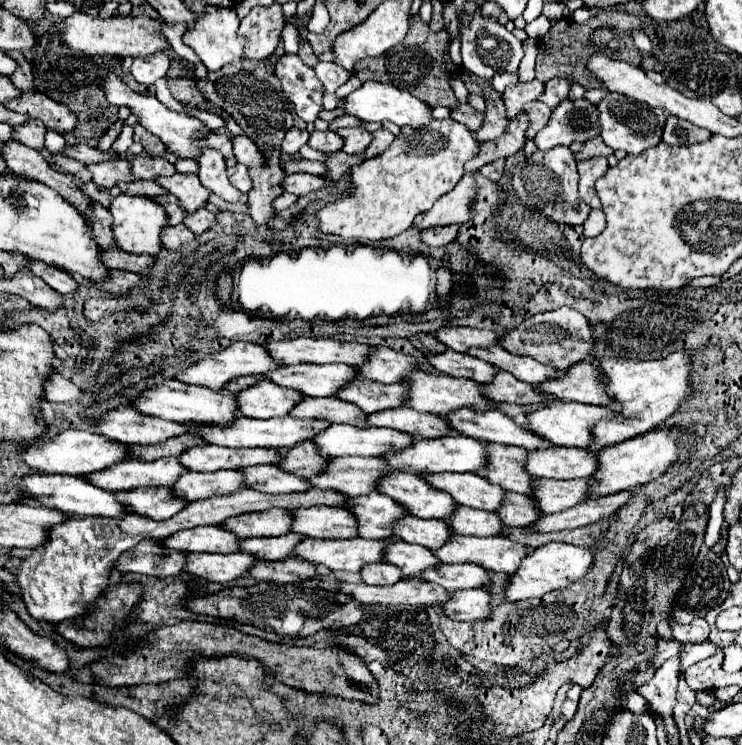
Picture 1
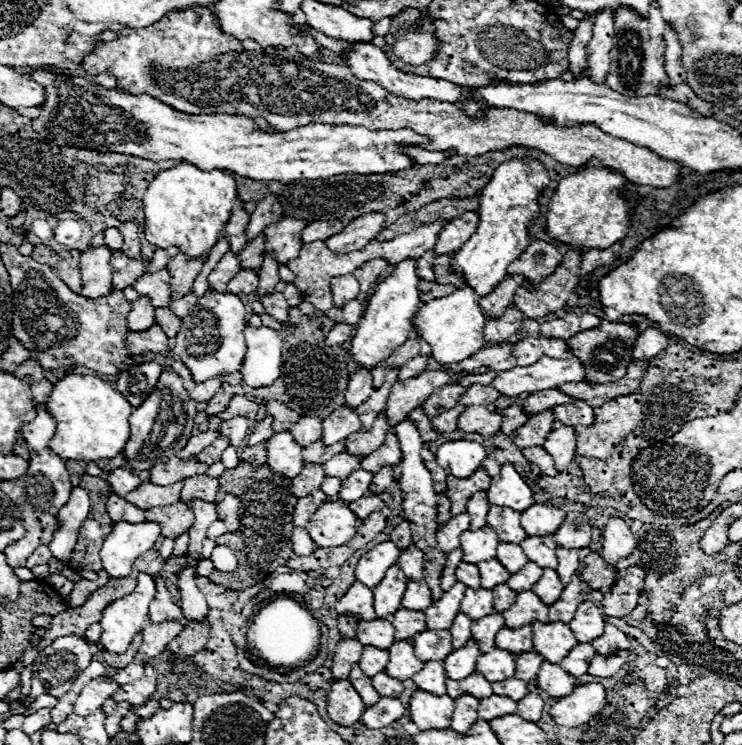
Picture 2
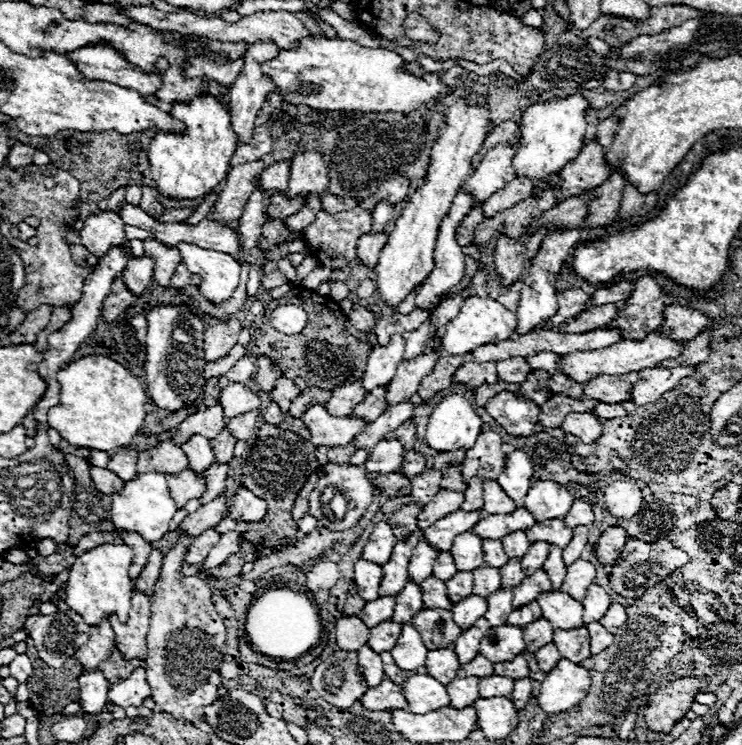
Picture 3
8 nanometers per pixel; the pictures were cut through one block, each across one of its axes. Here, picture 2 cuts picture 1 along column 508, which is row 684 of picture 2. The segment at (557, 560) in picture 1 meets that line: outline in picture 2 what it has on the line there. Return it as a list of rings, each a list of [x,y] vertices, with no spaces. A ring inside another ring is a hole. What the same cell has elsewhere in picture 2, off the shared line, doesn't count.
[[[598,682],[580,684],[572,694],[558,698],[550,706],[550,716],[560,726],[582,726],[590,722],[606,704],[606,690]]]

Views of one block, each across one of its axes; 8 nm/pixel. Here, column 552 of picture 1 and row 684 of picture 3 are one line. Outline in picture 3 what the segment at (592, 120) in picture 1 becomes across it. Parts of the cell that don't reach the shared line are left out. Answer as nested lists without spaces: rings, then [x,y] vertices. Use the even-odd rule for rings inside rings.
[[[136,668],[128,678],[110,684],[110,700],[118,706],[142,706],[142,700],[150,696],[150,686],[146,684],[146,670]]]

